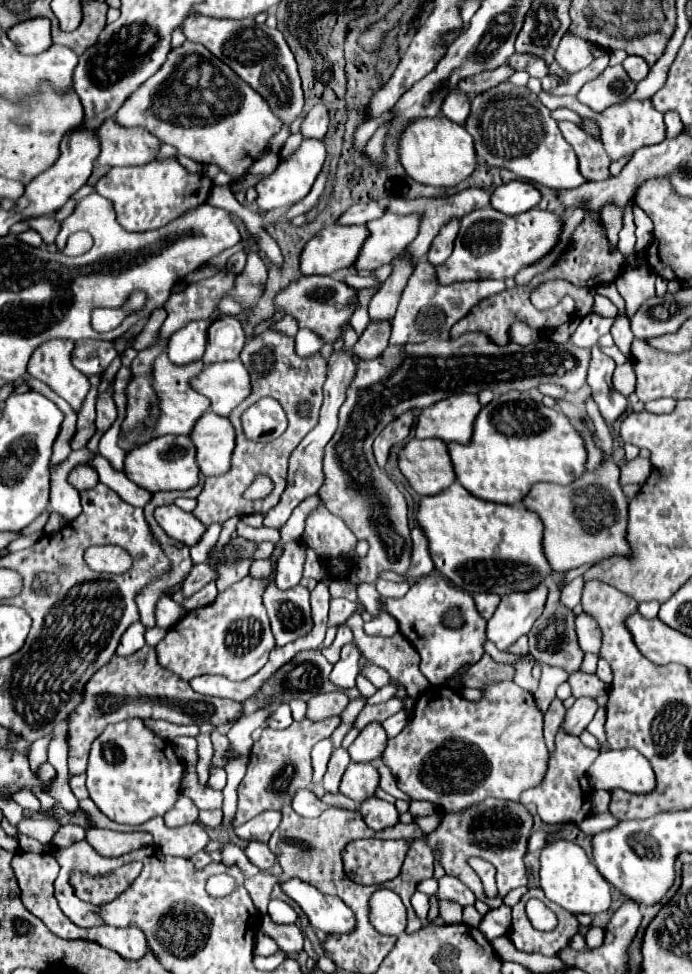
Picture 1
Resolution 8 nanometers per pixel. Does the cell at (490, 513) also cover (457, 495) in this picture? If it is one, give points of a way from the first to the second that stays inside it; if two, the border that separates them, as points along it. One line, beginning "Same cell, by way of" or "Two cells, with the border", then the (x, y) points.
Same cell, by way of (479, 507), (466, 503)

